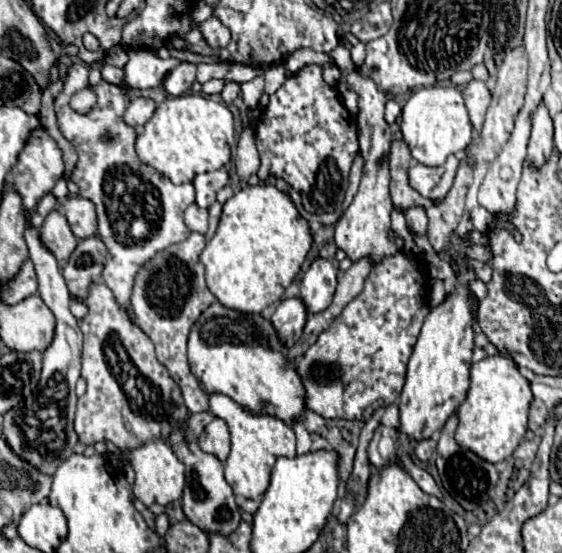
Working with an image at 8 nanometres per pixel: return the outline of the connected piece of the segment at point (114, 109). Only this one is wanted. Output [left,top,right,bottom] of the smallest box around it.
[55,63,195,317]

